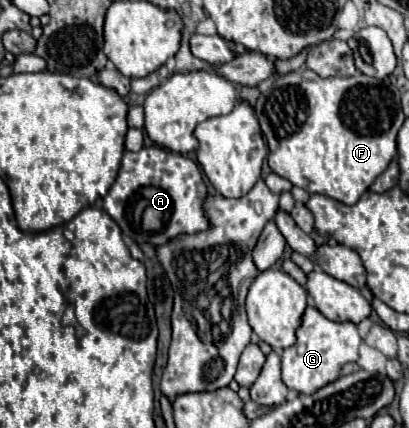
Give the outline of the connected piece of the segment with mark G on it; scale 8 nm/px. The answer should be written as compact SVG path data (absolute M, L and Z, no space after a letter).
M308 306L302 314L302 324L296 332L296 342L282 350L282 380L298 394L312 394L318 388L334 382L346 362L358 360L358 348L362 338L350 322L332 322L322 316L314 306Z

